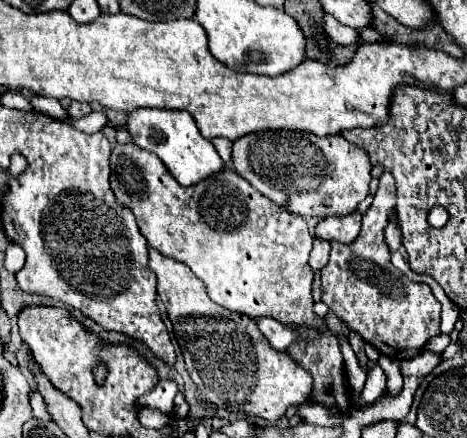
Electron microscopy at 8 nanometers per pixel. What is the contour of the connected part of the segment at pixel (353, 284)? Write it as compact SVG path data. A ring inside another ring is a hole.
M385 170L379 178L379 190L373 196L373 204L363 216L363 228L357 240L351 244L331 242L331 260L321 270L321 300L341 322L347 324L349 330L357 332L383 356L403 362L417 356L429 338L439 334L441 304L435 300L427 284L411 282L389 260L383 228L387 224L389 210L395 208L395 198L395 180L391 172Z

